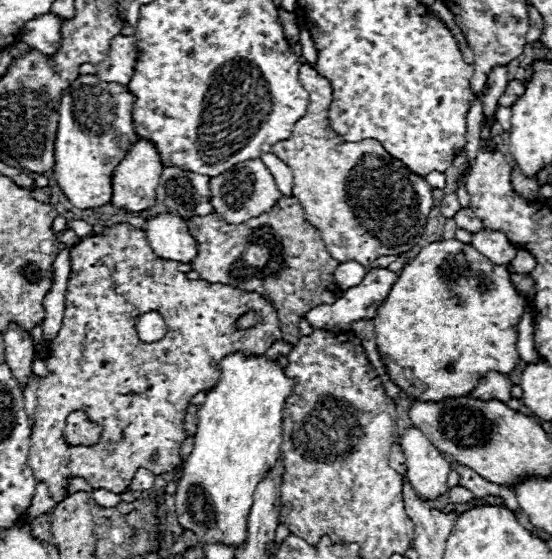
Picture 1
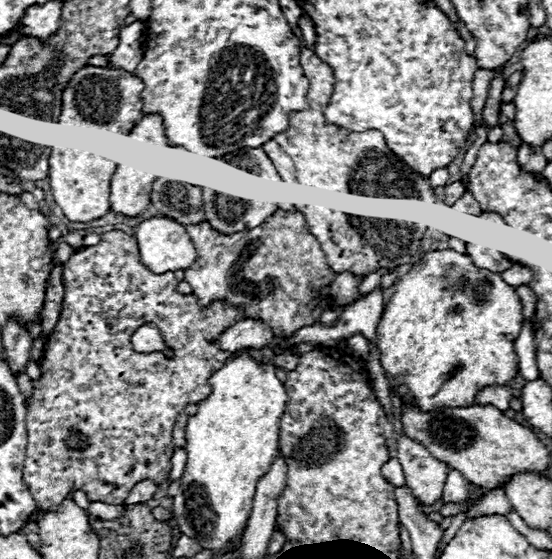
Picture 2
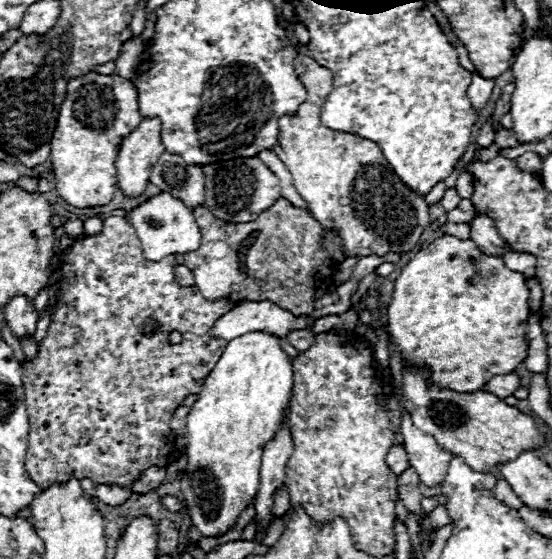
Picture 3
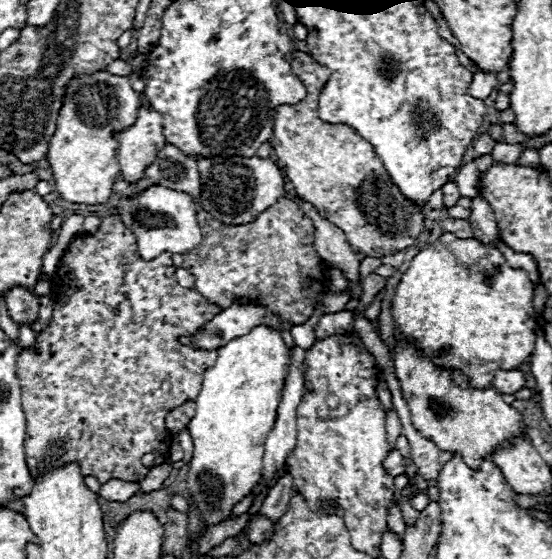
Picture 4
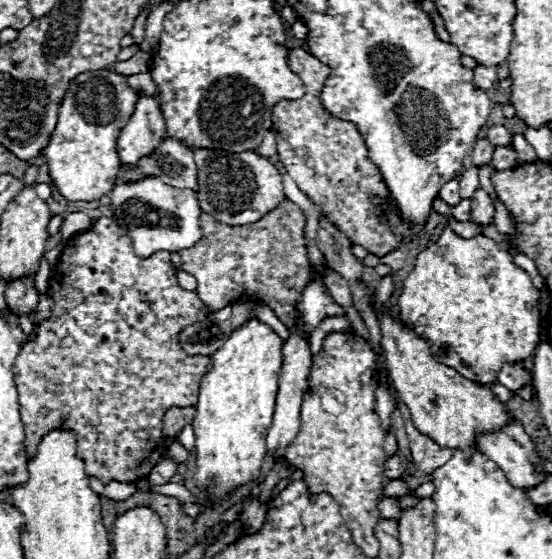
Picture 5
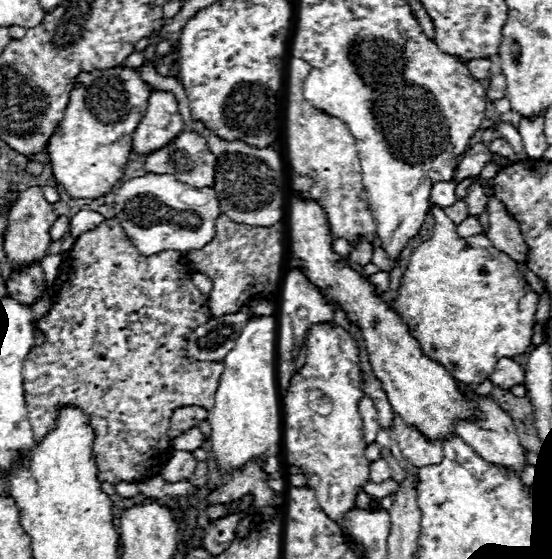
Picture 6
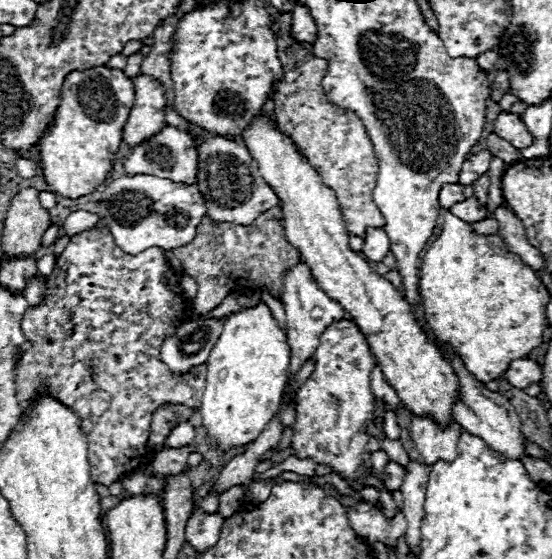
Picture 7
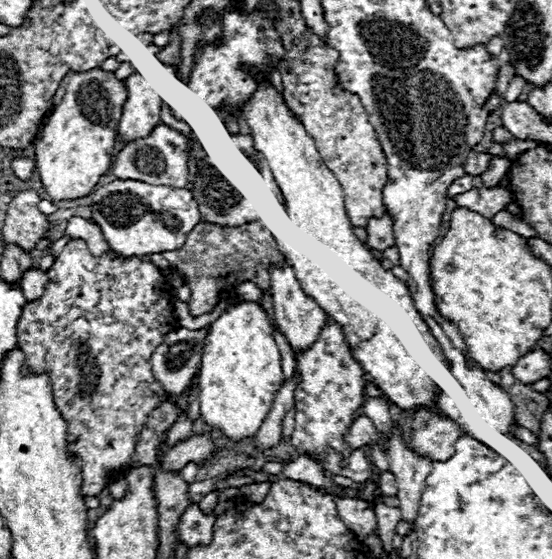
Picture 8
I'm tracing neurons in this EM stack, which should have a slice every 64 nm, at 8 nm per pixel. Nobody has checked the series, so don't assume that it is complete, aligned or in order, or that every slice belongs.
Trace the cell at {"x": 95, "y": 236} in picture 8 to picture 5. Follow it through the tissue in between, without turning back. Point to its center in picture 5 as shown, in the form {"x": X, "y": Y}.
{"x": 75, "y": 223}

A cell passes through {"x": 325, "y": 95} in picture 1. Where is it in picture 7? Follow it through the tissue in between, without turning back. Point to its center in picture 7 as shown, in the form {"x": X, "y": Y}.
{"x": 334, "y": 141}

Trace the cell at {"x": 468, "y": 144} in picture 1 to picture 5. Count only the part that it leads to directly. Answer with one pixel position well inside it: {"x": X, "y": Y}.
{"x": 485, "y": 77}

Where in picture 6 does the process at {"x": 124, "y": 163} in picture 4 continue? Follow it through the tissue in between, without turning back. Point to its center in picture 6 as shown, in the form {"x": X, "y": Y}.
{"x": 162, "y": 125}

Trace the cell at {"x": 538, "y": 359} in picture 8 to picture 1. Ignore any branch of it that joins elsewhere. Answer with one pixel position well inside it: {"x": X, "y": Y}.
{"x": 493, "y": 386}

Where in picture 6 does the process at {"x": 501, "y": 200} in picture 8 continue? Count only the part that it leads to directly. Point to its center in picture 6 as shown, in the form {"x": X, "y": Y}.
{"x": 459, "y": 212}

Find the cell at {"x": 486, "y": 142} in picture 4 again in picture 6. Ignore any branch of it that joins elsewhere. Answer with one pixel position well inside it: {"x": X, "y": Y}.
{"x": 472, "y": 165}

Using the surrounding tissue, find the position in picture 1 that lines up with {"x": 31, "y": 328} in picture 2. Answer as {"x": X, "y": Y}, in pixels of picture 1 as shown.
{"x": 34, "y": 319}

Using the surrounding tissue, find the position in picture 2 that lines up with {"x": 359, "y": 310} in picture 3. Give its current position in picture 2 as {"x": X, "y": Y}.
{"x": 354, "y": 327}

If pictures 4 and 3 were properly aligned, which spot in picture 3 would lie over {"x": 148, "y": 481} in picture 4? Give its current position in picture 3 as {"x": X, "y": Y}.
{"x": 148, "y": 481}

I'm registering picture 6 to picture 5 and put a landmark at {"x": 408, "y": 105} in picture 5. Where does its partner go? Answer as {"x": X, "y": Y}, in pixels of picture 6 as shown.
{"x": 398, "y": 105}

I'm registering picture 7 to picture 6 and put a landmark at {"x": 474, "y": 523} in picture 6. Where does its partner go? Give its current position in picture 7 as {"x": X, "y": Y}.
{"x": 484, "y": 523}

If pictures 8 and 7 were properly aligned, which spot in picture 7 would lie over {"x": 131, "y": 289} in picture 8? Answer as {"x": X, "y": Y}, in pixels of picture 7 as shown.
{"x": 135, "y": 285}

